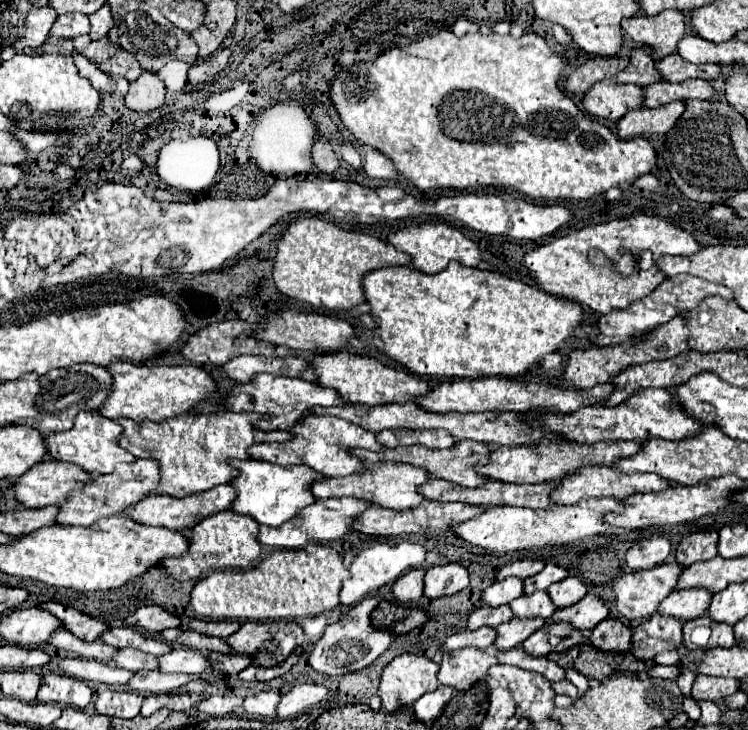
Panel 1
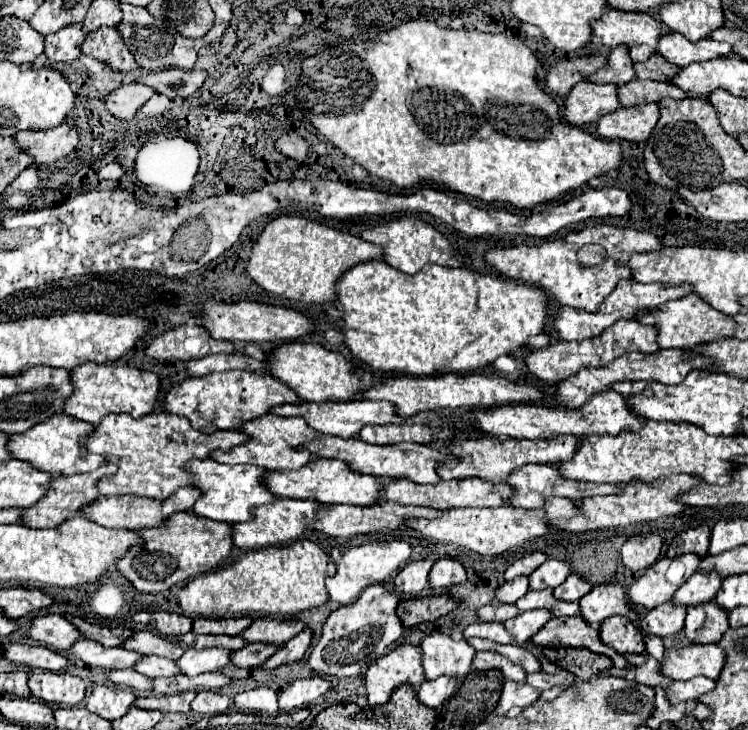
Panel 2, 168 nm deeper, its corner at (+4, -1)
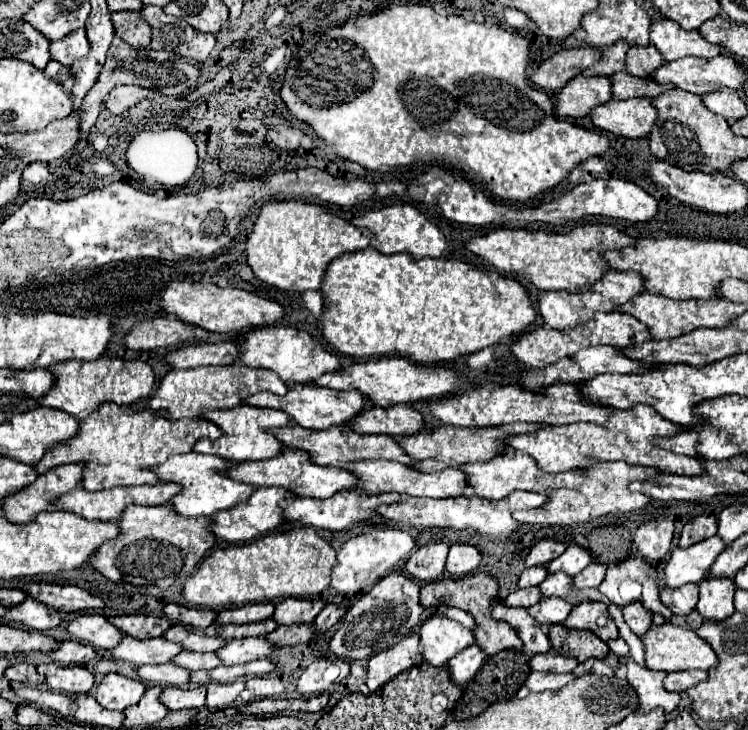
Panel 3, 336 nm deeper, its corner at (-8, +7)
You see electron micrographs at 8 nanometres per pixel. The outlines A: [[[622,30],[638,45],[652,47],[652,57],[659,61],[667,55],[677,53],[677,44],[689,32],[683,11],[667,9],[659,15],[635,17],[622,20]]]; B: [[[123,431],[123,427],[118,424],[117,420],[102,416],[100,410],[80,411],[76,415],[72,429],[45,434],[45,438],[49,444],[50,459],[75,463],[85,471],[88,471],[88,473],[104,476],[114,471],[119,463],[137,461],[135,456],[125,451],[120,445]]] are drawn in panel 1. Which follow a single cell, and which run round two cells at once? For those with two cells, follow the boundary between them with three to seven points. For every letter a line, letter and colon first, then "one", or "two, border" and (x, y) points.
A: one
B: one

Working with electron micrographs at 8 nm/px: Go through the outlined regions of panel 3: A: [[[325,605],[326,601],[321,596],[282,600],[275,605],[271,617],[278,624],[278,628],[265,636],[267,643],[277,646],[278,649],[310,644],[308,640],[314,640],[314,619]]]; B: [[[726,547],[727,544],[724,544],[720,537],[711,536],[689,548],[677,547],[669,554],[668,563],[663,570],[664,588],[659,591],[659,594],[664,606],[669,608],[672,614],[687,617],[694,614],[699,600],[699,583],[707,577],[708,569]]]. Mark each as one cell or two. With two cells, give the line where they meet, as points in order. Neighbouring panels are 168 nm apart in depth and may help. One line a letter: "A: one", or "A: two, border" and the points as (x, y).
A: two, border (312, 624), (291, 623), (278, 625)
B: two, border (698, 583), (688, 582), (674, 589), (664, 587)

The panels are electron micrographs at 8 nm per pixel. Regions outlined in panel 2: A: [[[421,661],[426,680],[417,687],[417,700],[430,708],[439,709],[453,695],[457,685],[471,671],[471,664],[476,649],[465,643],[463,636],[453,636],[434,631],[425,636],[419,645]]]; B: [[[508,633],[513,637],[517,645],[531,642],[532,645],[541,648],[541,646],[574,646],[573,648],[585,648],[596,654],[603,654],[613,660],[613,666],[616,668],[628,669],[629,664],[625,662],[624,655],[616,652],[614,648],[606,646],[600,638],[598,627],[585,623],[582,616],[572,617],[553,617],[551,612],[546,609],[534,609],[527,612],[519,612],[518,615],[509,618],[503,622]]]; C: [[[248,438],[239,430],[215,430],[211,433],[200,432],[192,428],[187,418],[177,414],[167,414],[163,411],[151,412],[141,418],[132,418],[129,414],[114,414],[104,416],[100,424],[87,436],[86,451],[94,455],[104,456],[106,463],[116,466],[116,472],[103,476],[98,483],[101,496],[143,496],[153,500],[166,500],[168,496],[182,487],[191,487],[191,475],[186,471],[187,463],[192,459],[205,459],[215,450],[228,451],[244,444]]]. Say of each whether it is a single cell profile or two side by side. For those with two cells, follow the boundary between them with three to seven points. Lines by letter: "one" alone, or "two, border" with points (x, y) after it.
A: two, border (426, 679), (433, 679), (439, 675), (452, 675), (460, 681)
B: two, border (552, 616), (531, 638), (531, 641)
C: one

